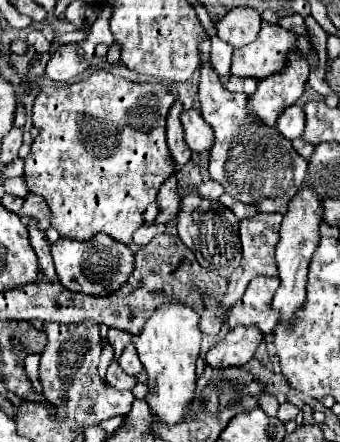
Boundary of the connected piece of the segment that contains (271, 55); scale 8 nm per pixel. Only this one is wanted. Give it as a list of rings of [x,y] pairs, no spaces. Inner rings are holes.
[[[264,21],[262,27],[260,27],[258,37],[256,37],[252,43],[248,43],[248,45],[238,47],[238,49],[234,50],[231,73],[232,75],[236,75],[236,77],[242,77],[242,79],[244,79],[244,77],[254,77],[254,79],[260,81],[260,79],[264,79],[264,77],[268,77],[268,75],[280,73],[280,71],[286,67],[286,63],[288,63],[290,51],[300,53],[304,59],[308,59],[310,67],[316,69],[316,65],[318,65],[318,53],[316,53],[314,43],[310,41],[308,35],[298,35],[298,33],[294,33],[294,31],[282,29],[280,25],[272,25],[272,23],[266,23],[266,21]]]

